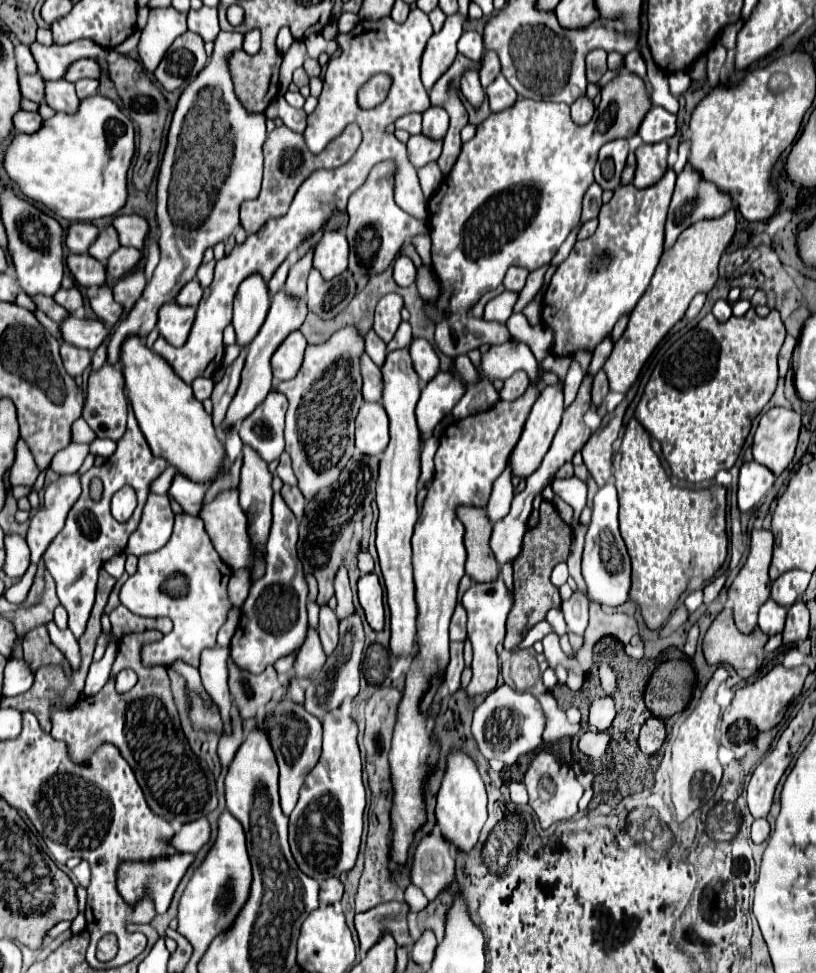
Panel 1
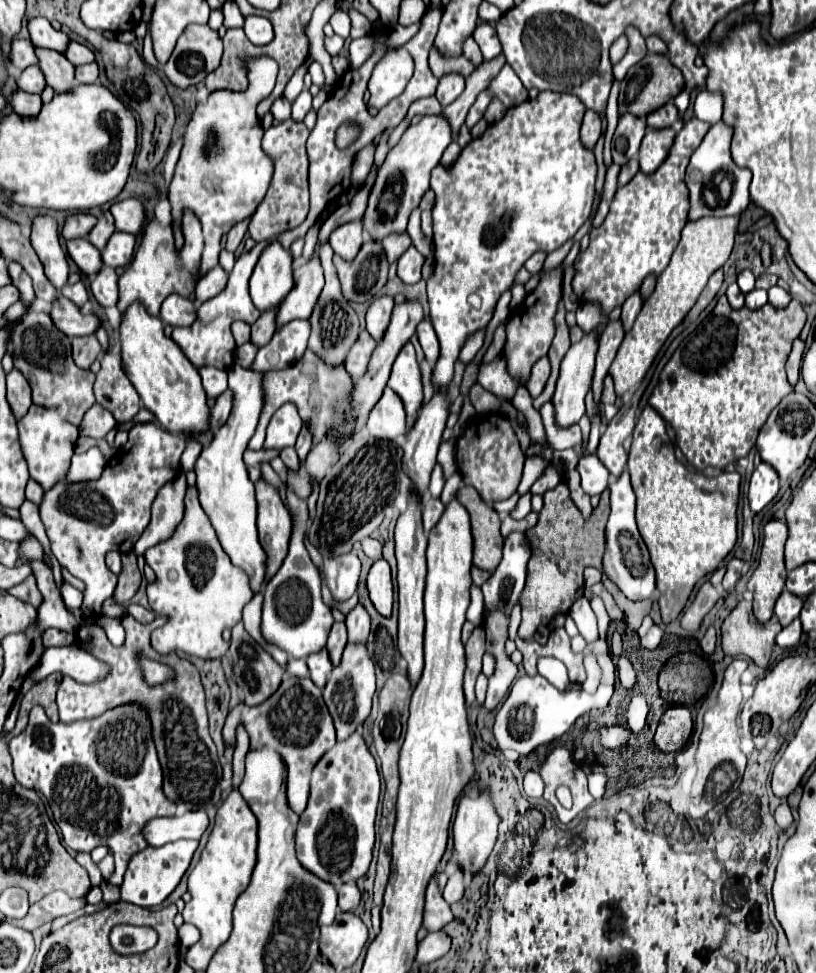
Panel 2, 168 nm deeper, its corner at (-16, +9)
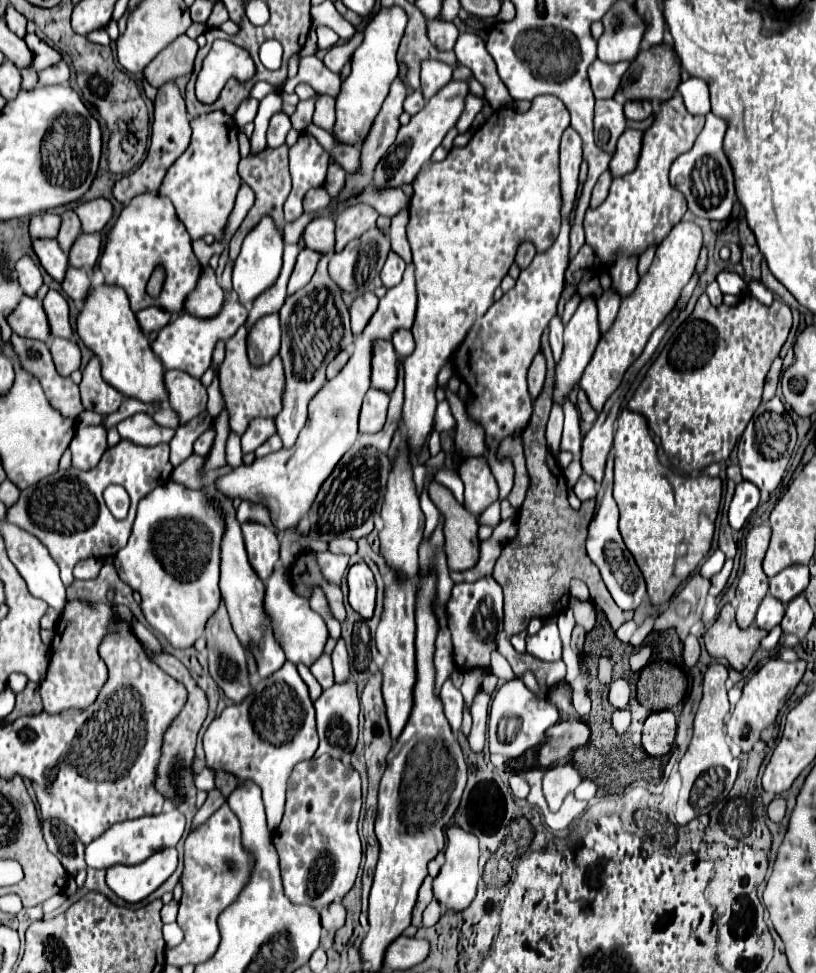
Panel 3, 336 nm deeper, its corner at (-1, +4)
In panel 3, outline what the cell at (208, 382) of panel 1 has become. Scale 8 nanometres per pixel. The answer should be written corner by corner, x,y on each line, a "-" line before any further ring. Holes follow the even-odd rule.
167,370
165,384
169,388
169,404
181,416
181,424
201,414
207,406
207,388
199,378
189,376
181,370

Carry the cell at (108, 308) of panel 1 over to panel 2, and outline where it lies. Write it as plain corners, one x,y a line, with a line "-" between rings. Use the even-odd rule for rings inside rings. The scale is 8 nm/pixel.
102,267
90,283
90,291
102,307
118,303
118,275
112,267

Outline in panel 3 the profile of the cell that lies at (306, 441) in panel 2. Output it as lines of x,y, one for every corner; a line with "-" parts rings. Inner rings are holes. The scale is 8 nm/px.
321,256
311,282
305,288
301,288
301,292
295,292
291,298
287,298
279,314
283,328
279,356
283,358
287,388
285,406
281,414
275,418
275,424
285,448
291,448
297,440
297,434
307,420
307,404
325,384
327,362
335,358
341,350
343,332
351,332
349,310
341,300
341,290
333,284
333,280
329,280
327,260
327,256

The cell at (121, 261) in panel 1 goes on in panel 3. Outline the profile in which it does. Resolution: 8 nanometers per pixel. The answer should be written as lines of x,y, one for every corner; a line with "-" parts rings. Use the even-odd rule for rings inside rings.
81,234
81,240
73,246
73,252
69,252
69,264
75,268
81,266
95,266
103,250
103,236
101,234

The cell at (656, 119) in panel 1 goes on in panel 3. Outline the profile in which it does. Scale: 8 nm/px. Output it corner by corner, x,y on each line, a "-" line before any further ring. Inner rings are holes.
625,104
625,116
627,116
629,120
641,122
641,120
649,118
651,114
653,114
651,104

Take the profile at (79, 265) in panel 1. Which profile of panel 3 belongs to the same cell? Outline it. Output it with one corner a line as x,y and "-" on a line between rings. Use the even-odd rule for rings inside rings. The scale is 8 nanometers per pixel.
35,240
33,250
39,256
41,266
51,274
51,278
63,282
69,268
69,256
59,248
57,240

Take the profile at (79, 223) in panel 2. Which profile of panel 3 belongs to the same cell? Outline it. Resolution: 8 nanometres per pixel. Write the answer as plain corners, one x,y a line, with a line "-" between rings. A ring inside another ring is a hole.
45,212
31,218
31,236
33,238
57,238
57,232
61,228
61,216

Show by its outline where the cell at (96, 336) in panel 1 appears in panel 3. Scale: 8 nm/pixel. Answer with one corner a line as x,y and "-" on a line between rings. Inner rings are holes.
23,296
7,322
13,328
13,332
19,336
27,336
43,342
51,340
49,320
43,310
43,304
37,298

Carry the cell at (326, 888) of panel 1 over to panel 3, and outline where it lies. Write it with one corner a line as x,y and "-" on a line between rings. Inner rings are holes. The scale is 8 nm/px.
333,902
321,910
321,924
325,930
337,930
345,924
345,906
341,902

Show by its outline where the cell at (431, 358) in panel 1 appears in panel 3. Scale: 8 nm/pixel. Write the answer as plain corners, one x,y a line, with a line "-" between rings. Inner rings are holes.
397,330
391,338
393,346
395,346
395,352
401,356
401,358
407,358
411,356
413,348
415,348
415,340
413,340
413,334
409,330

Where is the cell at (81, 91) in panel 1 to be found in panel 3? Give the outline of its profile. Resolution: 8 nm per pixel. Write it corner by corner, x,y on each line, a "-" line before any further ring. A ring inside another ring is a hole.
59,62
53,68
45,68
39,72
39,84
41,86
51,86
51,84
69,84
71,78
71,68
67,62

